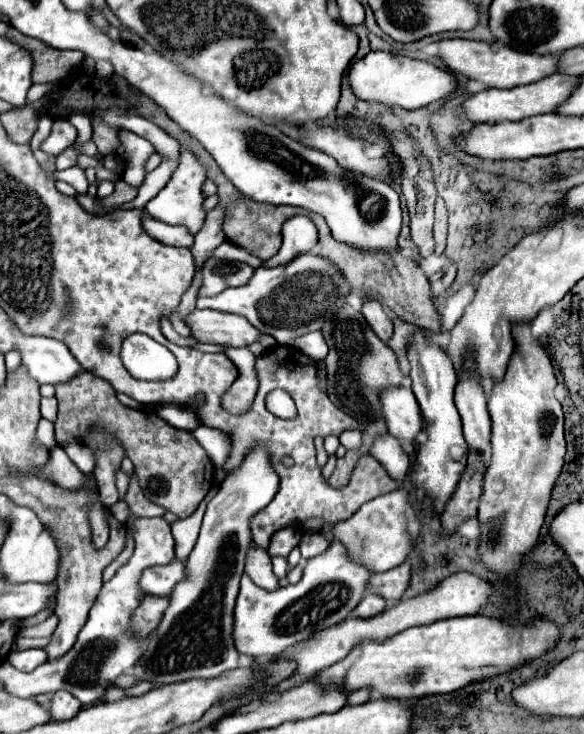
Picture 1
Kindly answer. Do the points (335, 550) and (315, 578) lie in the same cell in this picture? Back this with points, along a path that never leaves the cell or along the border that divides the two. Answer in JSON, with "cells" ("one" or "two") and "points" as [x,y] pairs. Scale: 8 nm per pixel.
{"cells":"one","points":[[326,564]]}

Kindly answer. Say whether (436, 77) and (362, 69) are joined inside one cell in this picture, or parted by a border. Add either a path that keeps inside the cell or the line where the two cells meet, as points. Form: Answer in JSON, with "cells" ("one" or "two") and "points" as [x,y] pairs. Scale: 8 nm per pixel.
{"cells":"one","points":[[399,83]]}

